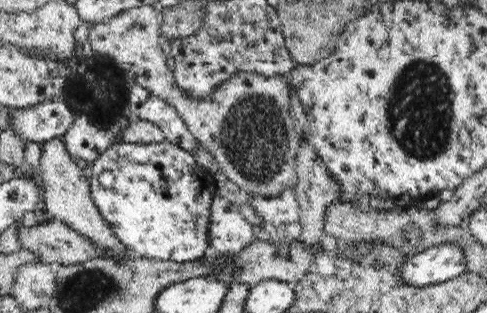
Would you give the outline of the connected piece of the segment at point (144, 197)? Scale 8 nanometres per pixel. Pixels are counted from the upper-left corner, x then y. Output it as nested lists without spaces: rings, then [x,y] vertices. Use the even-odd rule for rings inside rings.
[[[164,140],[160,143],[113,143],[105,152],[102,152],[95,160],[92,161],[92,175],[88,178],[90,189],[91,189],[91,198],[97,207],[97,210],[101,213],[103,219],[106,220],[109,225],[109,229],[113,231],[113,235],[125,244],[125,248],[129,250],[132,255],[135,257],[141,256],[149,259],[157,259],[159,261],[172,261],[175,263],[185,263],[197,261],[199,256],[204,256],[210,253],[209,249],[209,239],[207,239],[207,232],[209,232],[209,206],[211,206],[211,198],[216,194],[213,175],[197,163],[197,160],[193,155],[189,154],[187,151],[181,149],[181,147],[171,144],[171,142]],[[101,172],[113,172],[115,176],[115,184],[113,188],[103,187],[97,178]]]

